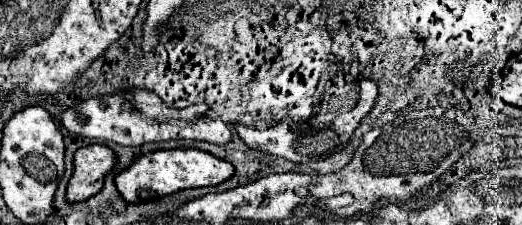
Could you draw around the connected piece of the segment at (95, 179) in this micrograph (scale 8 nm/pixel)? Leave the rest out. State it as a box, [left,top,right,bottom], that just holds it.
[66,144,116,202]

